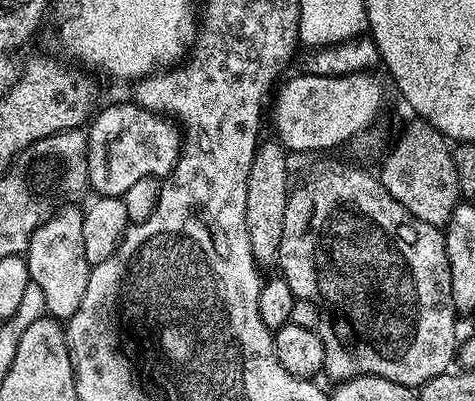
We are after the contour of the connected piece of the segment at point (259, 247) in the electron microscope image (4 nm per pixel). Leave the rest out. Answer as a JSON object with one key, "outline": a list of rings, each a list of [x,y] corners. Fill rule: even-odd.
{"outline":[[[262,140],[251,159],[251,175],[247,175],[247,231],[249,249],[258,266],[273,265],[279,255],[279,243],[286,240],[287,222],[285,216],[289,210],[289,157],[280,140]]]}

